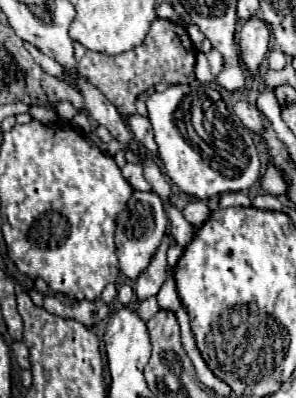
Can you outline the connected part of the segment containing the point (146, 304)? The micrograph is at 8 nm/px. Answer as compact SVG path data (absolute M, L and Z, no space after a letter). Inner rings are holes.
M149 297L149 299L145 299L145 301L139 301L139 299L137 299L135 303L129 305L129 309L131 309L133 313L137 313L143 321L149 321L149 319L159 311L155 297Z

